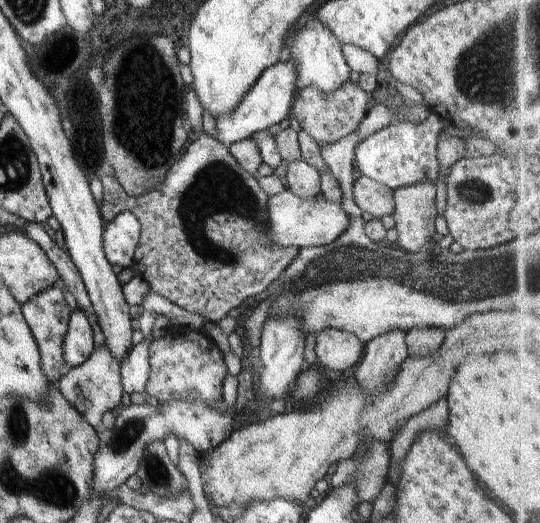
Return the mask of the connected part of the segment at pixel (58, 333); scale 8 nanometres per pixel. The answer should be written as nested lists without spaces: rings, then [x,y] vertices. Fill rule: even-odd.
[[[49,287],[24,302],[21,310],[31,334],[37,343],[43,372],[49,378],[49,381],[52,382],[52,385],[56,386],[56,382],[61,378],[59,374],[60,369],[65,363],[62,346],[69,328],[69,319],[71,318],[71,312],[64,299],[64,294],[58,287]]]

